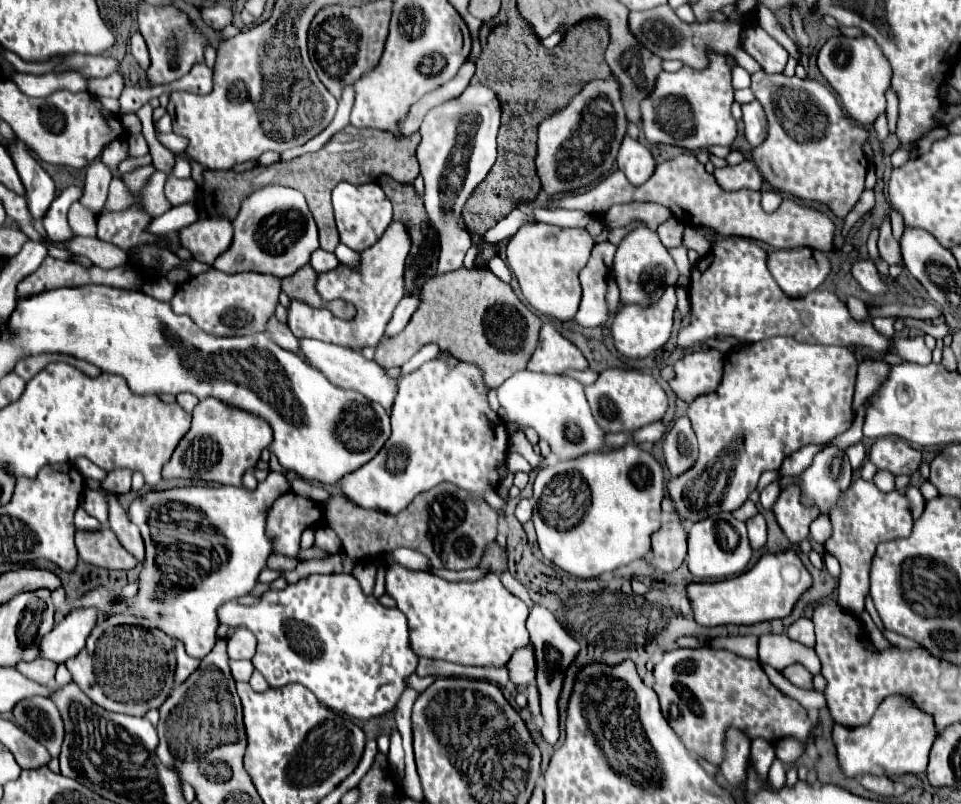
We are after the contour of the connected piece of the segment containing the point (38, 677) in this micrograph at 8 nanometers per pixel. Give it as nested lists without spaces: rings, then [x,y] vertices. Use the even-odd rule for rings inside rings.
[[[33,659],[31,663],[19,663],[15,665],[19,673],[23,673],[27,679],[33,679],[39,685],[51,687],[55,683],[55,669],[57,663],[47,661],[47,659]]]

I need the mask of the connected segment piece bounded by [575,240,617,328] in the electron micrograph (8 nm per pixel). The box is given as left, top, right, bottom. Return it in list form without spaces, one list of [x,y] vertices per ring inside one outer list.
[[[609,240],[595,243],[589,261],[579,275],[581,287],[583,287],[583,299],[581,299],[575,321],[581,327],[599,327],[609,321],[605,291],[607,291],[607,277],[611,275],[611,265],[613,265],[616,249],[617,247]]]

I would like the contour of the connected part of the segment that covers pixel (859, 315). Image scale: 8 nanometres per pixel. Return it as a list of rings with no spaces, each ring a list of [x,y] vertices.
[[[849,297],[849,299],[847,299],[847,307],[849,307],[849,313],[851,313],[855,319],[859,319],[859,321],[869,319],[865,301],[861,301],[861,299],[857,299],[857,297]]]

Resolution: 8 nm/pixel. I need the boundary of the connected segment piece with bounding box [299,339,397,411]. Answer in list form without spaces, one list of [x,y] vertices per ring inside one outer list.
[[[299,339],[299,347],[301,347],[305,361],[311,367],[319,369],[327,379],[331,379],[331,383],[335,383],[341,389],[355,389],[361,395],[365,395],[367,399],[379,403],[383,409],[391,411],[391,405],[395,401],[395,395],[397,395],[397,383],[375,361],[365,359],[359,351],[339,347],[339,345],[331,345],[331,343],[323,343],[323,341],[317,341],[317,339]]]

